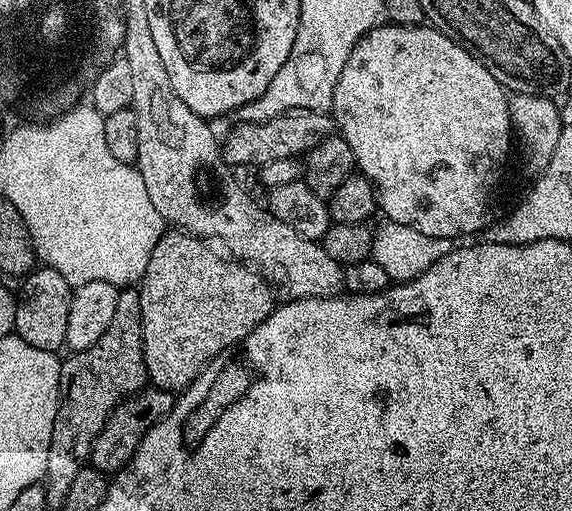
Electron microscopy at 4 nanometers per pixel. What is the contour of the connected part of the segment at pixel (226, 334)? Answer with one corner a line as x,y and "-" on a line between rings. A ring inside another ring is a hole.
166,231
151,252
146,273
139,282
145,375
154,389
185,389
214,357
240,345
246,335
274,311
274,290
256,268
236,259
224,261
208,248
212,249
204,240
187,232

